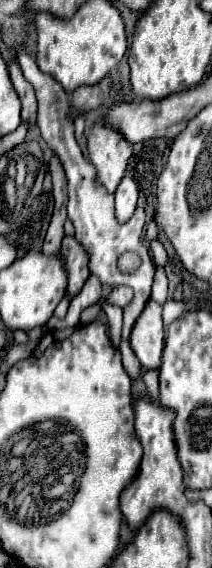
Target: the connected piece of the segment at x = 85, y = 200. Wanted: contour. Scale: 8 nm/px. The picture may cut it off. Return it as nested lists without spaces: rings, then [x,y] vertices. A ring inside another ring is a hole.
[[[26,48],[16,50],[16,52],[18,52],[18,64],[22,68],[24,78],[36,90],[38,128],[42,132],[42,138],[48,142],[52,152],[60,156],[60,162],[64,164],[64,170],[66,170],[66,176],[68,176],[68,198],[70,198],[68,200],[68,218],[72,220],[72,224],[76,228],[76,240],[82,244],[82,248],[90,256],[90,262],[88,262],[90,274],[94,274],[102,284],[108,284],[108,286],[128,284],[134,290],[132,302],[124,306],[124,326],[122,326],[122,338],[130,338],[130,330],[132,330],[136,318],[140,316],[140,312],[144,310],[144,306],[150,298],[150,288],[152,288],[152,280],[154,280],[154,272],[156,272],[156,264],[150,256],[150,248],[142,240],[142,228],[144,228],[144,222],[146,222],[144,206],[138,206],[134,216],[128,222],[120,224],[116,220],[112,194],[106,194],[106,190],[102,190],[102,186],[96,184],[94,166],[82,154],[76,138],[74,138],[74,122],[70,118],[66,118],[66,106],[68,106],[70,96],[64,92],[64,88],[54,78],[50,78],[48,74],[44,74],[38,68],[34,56]],[[124,250],[136,250],[142,256],[142,266],[132,274],[122,274],[116,266],[118,256]]]

